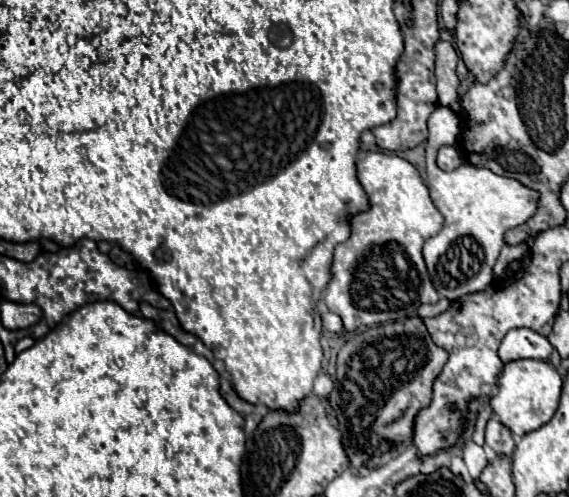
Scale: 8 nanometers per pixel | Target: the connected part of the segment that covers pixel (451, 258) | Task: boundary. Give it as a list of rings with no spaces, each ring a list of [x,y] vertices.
[[[426,147],[426,153],[428,153],[426,155],[426,161],[428,161],[426,185],[434,205],[446,219],[440,233],[430,237],[424,243],[422,253],[424,253],[424,261],[426,261],[428,275],[434,289],[438,291],[440,297],[454,301],[466,293],[482,291],[494,281],[492,267],[504,245],[504,233],[510,227],[518,227],[526,223],[534,215],[538,193],[518,185],[518,181],[514,179],[494,175],[488,169],[474,169],[472,165],[460,165],[448,175],[456,175],[464,181],[476,179],[476,187],[470,183],[464,183],[464,187],[454,185],[454,181],[450,181],[450,177],[446,175],[446,171],[440,171],[436,163],[430,161],[430,155],[434,155],[434,151]]]

